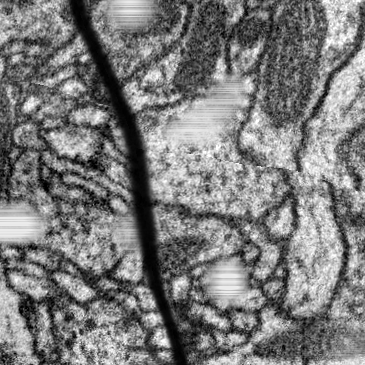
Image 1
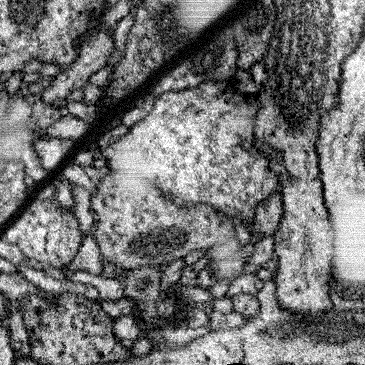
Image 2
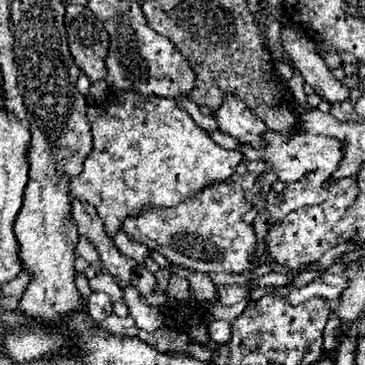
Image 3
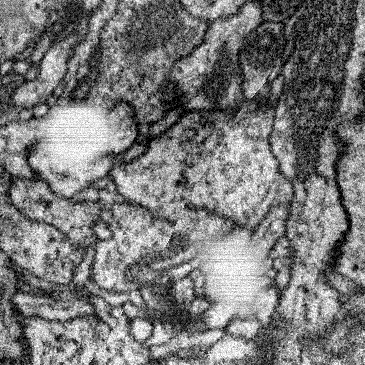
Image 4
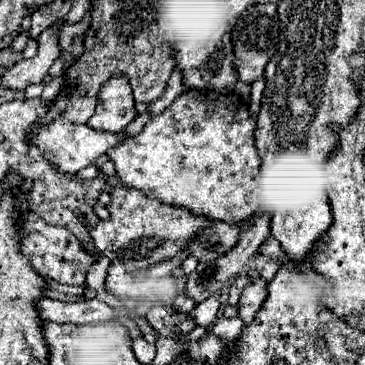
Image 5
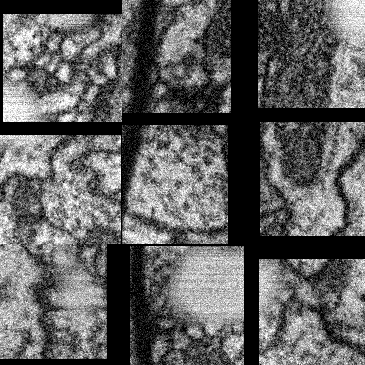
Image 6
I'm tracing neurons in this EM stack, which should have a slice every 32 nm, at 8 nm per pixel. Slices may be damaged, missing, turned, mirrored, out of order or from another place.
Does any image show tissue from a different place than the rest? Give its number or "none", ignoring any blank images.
none

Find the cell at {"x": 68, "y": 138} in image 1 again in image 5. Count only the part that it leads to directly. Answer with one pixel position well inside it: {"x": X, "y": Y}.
{"x": 70, "y": 147}

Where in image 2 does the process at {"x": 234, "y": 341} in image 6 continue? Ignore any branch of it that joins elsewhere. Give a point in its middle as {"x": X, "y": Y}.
{"x": 220, "y": 321}

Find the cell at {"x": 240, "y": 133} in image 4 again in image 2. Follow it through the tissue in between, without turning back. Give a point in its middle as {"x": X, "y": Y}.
{"x": 200, "y": 144}

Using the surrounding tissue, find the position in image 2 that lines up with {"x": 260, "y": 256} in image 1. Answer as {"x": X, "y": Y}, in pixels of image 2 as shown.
{"x": 254, "y": 244}

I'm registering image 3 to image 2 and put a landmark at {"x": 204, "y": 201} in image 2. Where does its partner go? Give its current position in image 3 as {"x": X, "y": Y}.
{"x": 146, "y": 199}

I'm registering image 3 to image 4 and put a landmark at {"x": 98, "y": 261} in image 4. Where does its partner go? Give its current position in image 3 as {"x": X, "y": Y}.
{"x": 252, "y": 245}

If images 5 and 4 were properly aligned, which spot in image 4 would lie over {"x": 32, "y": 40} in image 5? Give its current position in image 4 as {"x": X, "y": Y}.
{"x": 36, "y": 61}

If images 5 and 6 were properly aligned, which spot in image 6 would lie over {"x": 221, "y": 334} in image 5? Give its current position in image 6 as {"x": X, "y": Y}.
{"x": 228, "y": 347}

